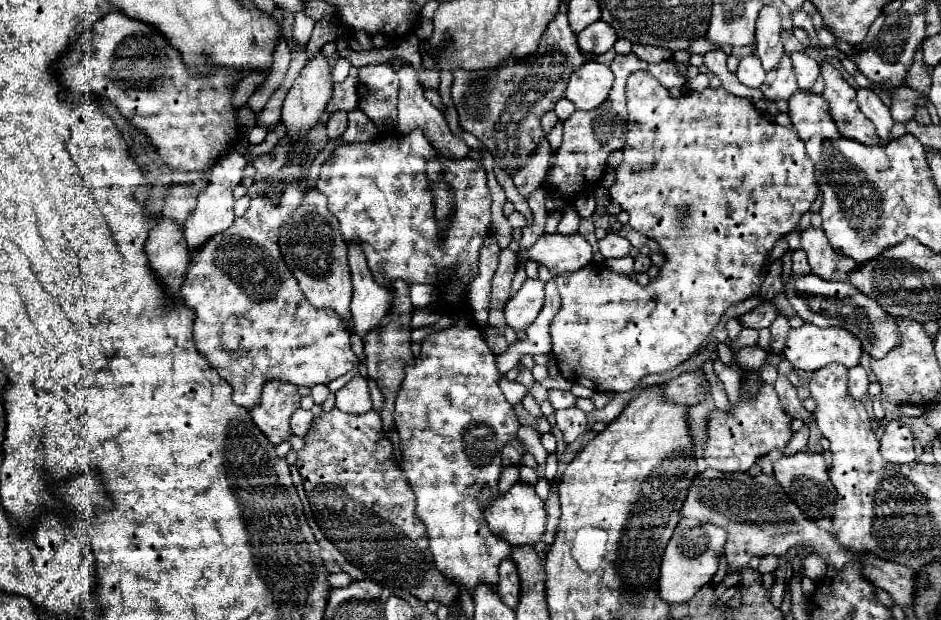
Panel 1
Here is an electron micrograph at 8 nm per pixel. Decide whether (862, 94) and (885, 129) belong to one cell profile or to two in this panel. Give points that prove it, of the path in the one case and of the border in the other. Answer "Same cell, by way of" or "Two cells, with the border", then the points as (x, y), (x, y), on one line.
Same cell, by way of (867, 109)

